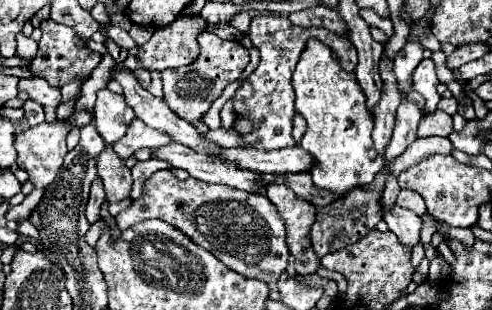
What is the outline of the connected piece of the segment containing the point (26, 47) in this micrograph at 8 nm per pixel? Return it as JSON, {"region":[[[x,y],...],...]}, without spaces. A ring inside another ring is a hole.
{"region":[[[19,33],[17,37],[17,55],[31,61],[37,55],[37,43],[31,37],[25,37]]]}

